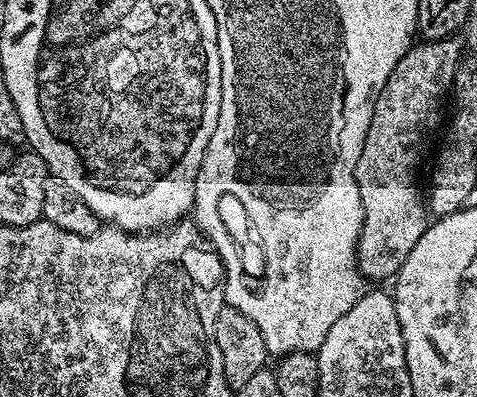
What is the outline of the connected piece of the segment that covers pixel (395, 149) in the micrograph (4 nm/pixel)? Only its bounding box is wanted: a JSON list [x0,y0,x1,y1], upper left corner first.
[355,36,461,282]

